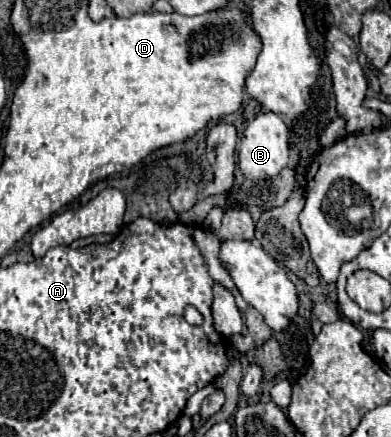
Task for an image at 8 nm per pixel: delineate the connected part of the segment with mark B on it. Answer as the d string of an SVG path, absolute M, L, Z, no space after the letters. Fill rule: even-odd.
M264 112L258 114L248 128L244 130L238 146L238 168L244 178L272 178L280 174L280 170L288 164L290 158L290 148L288 148L288 128L286 124L274 114L274 112Z

